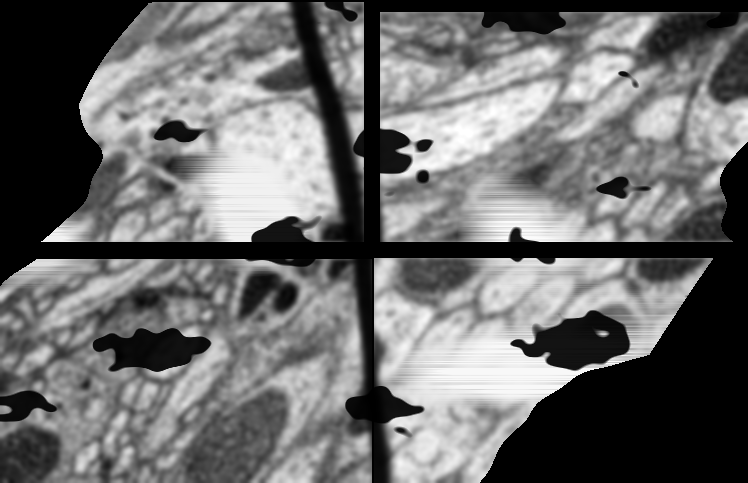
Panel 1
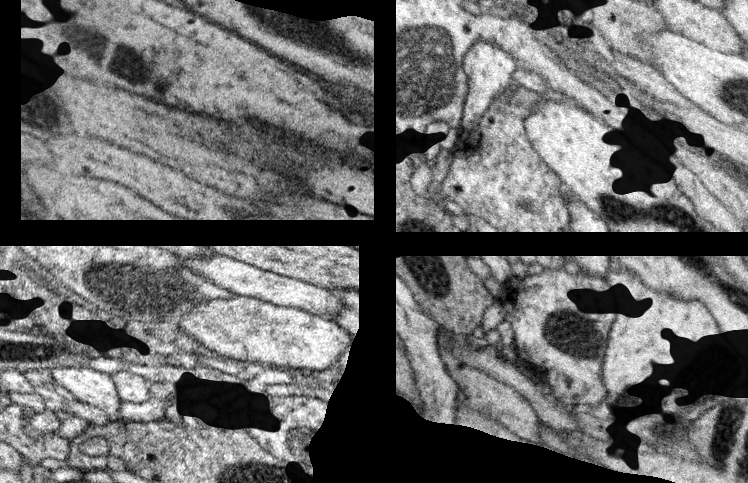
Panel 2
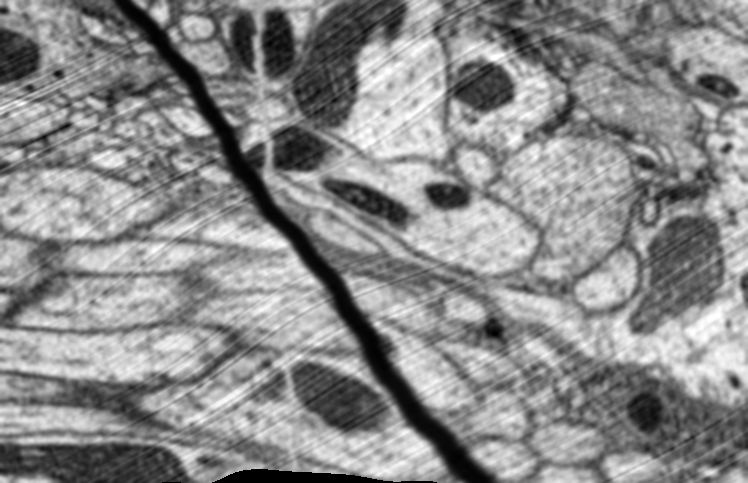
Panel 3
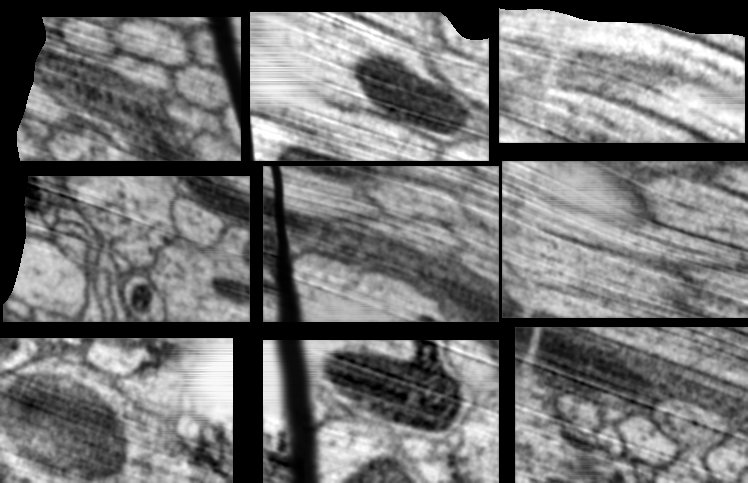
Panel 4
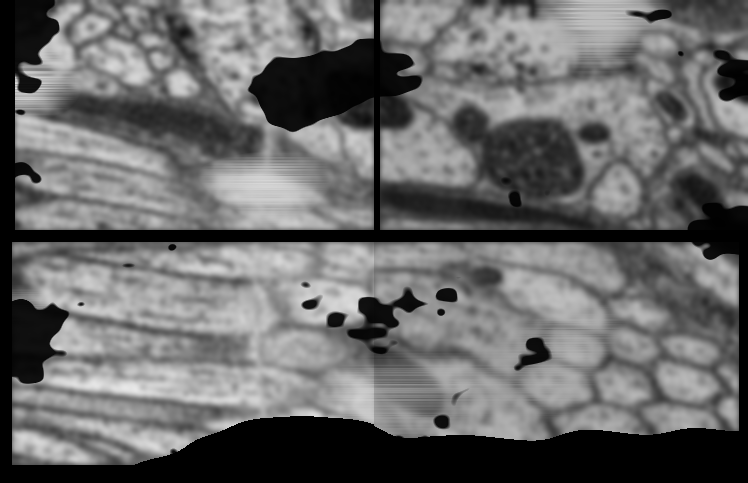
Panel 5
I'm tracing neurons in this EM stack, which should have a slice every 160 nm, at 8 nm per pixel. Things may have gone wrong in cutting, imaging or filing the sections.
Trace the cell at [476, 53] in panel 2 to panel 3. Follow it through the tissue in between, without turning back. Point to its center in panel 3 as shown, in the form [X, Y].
[615, 280]

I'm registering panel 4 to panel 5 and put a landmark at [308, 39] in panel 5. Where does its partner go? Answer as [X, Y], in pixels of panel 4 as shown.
[452, 465]

